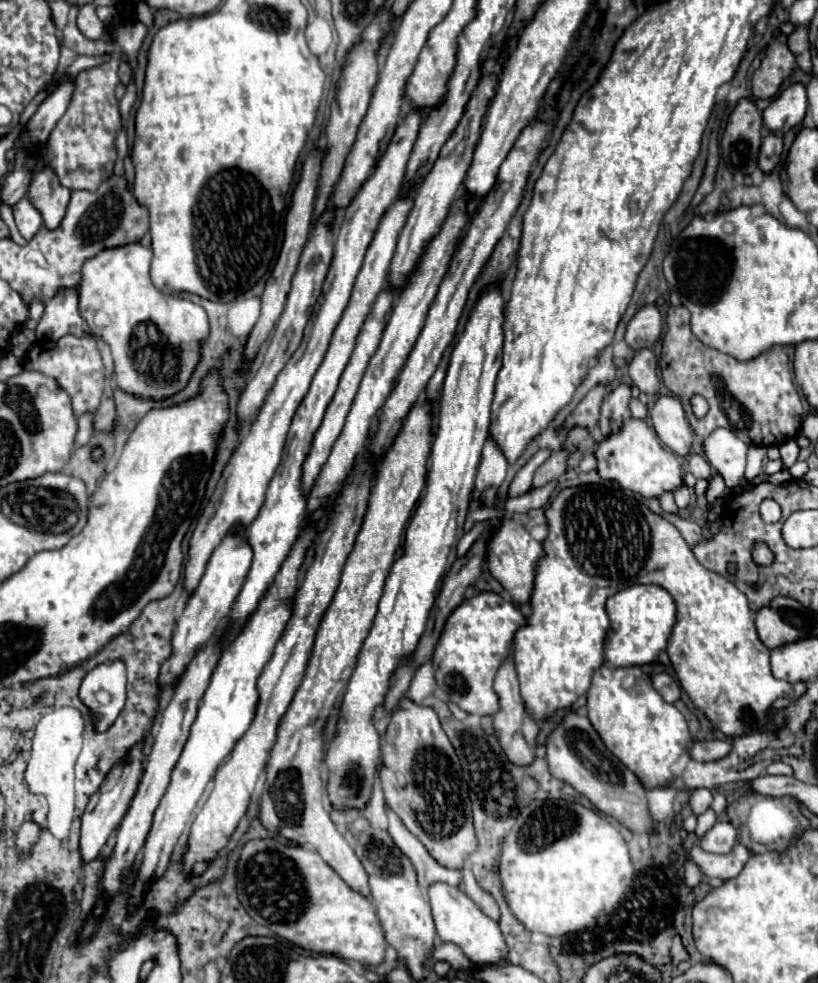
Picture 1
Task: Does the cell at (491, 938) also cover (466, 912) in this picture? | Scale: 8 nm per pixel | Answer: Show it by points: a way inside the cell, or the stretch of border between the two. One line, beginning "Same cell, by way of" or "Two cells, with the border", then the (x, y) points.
Same cell, by way of (481, 935)

